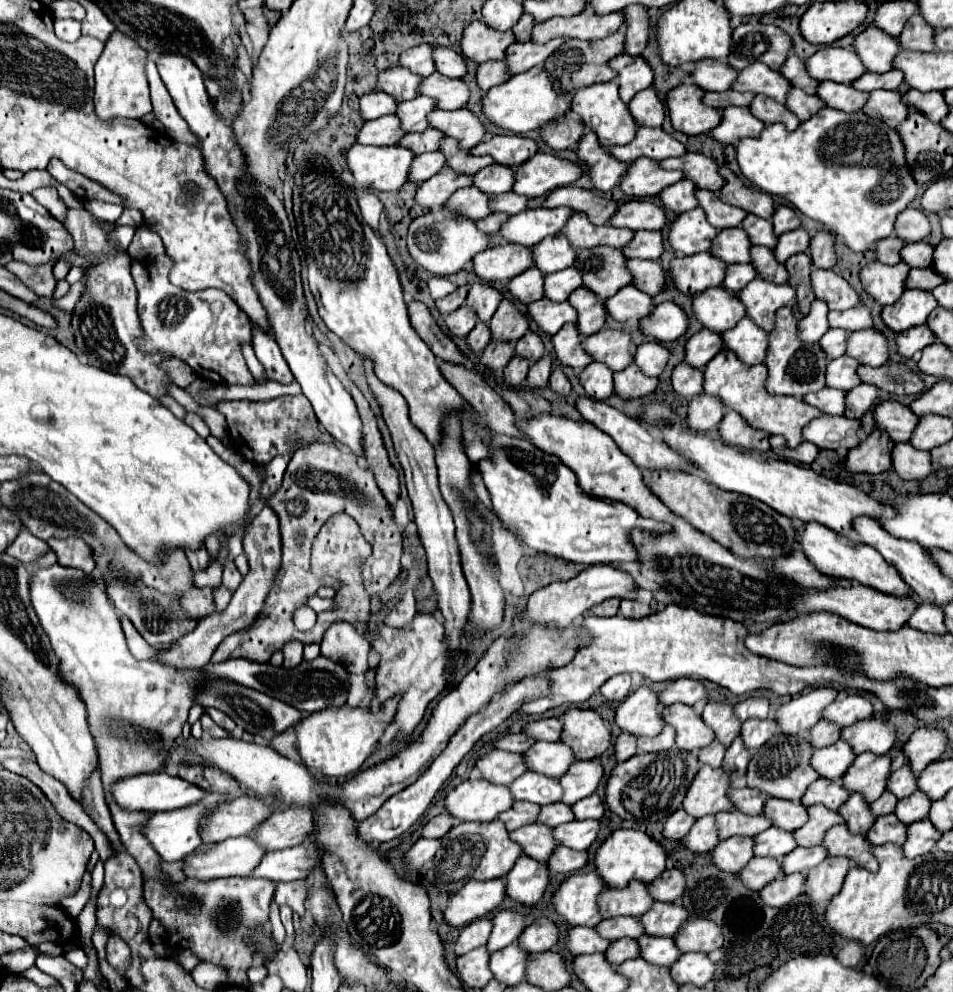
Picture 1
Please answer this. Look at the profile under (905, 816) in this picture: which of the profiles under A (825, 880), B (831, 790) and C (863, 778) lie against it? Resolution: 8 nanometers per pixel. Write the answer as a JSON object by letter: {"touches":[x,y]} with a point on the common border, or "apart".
{"A":"apart","B":"apart","C":"apart"}

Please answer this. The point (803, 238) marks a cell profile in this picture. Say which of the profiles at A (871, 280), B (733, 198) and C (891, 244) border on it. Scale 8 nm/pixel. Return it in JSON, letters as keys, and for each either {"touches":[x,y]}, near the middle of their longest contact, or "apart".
{"A":"apart","B":"apart","C":"apart"}

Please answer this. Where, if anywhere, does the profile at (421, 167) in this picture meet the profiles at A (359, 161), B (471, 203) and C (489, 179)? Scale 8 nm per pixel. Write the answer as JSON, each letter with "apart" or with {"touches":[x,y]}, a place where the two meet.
{"A":{"touches":[410,168]},"B":"apart","C":"apart"}

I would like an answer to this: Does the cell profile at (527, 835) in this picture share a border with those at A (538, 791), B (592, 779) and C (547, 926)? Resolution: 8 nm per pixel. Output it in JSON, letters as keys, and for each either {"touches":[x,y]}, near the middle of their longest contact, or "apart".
{"A":"apart","B":"apart","C":"apart"}

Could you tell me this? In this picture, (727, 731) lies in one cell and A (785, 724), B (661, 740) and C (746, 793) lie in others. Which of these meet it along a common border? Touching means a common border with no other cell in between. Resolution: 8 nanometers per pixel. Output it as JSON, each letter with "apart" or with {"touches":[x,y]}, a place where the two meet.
{"A":"apart","B":"apart","C":"apart"}

